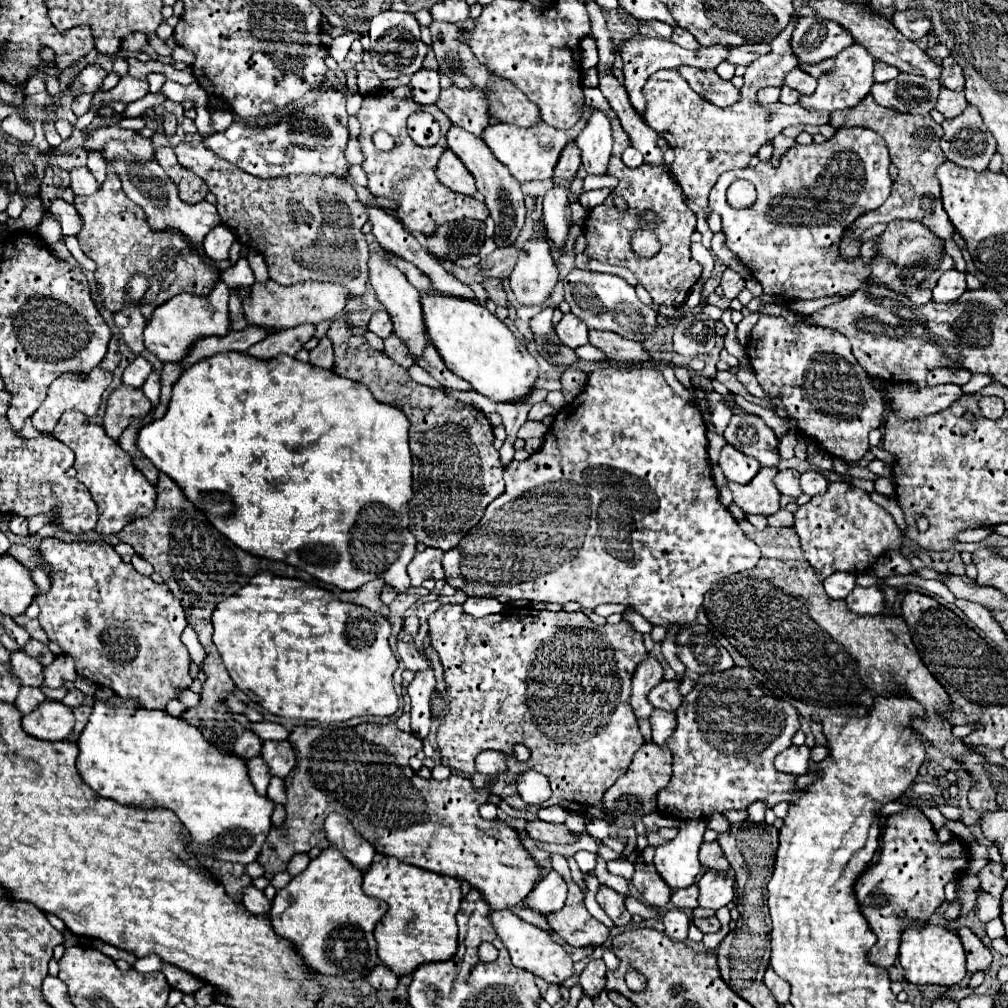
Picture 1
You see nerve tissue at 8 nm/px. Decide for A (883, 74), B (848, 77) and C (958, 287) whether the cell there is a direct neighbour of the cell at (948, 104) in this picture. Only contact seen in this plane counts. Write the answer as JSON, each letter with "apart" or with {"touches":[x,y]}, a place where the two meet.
{"A":"apart","B":"apart","C":"apart"}

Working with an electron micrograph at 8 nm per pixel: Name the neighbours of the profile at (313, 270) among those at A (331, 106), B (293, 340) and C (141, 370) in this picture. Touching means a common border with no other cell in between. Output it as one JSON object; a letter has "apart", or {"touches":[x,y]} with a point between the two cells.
{"A":{"touches":[271,177]},"B":"apart","C":"apart"}

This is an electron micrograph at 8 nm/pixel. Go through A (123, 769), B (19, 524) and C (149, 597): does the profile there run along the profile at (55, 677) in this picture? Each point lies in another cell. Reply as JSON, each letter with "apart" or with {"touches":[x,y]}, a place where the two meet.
{"A":"apart","B":"apart","C":{"touches":[73,662]}}

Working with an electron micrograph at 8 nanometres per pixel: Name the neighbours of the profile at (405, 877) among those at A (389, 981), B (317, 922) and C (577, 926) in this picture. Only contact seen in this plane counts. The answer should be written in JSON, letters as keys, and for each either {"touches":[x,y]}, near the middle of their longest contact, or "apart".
{"A":{"touches":[390,969]},"B":{"touches":[382,916]},"C":"apart"}

